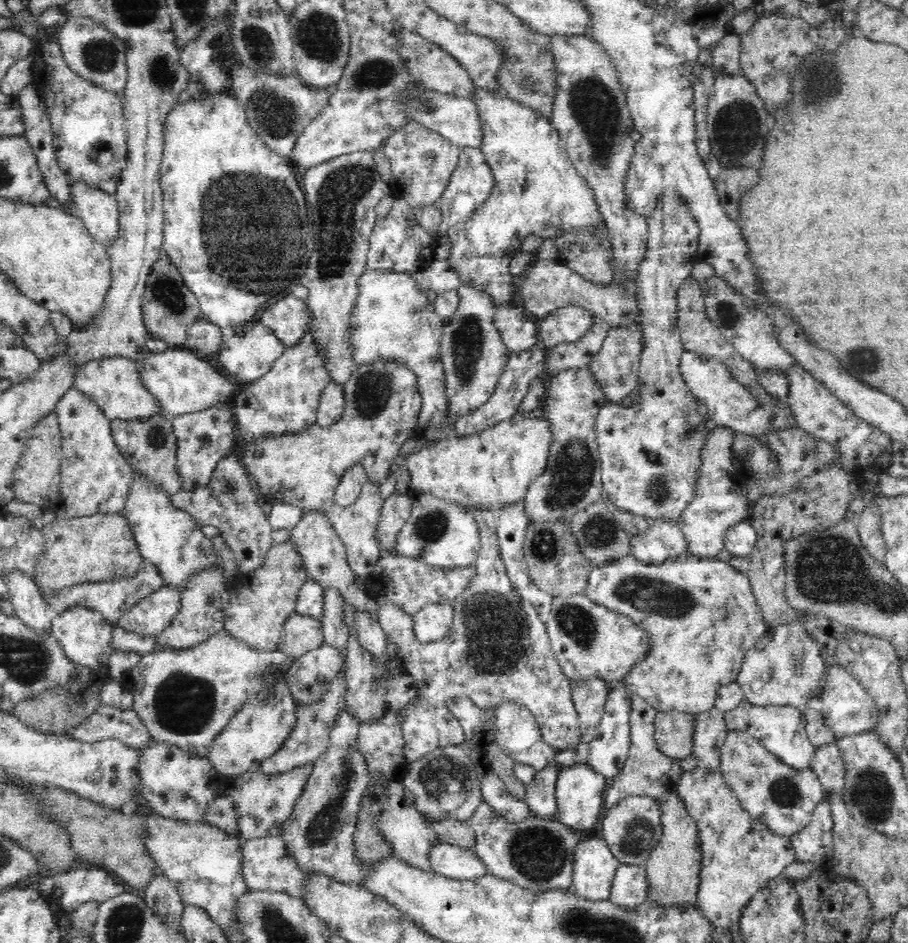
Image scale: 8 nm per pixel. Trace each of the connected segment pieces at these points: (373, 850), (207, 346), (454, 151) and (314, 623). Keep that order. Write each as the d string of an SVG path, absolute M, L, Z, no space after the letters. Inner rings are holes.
M363 807L356 817L354 848L357 858L372 863L391 854L391 848L376 829L376 824L368 814L368 810Z
M201 313L198 320L188 328L187 339L182 347L190 349L196 354L214 354L220 348L222 340L220 329L216 324L205 319Z
M406 121L383 142L382 148L390 162L394 196L404 197L411 206L424 201L438 201L452 173L459 163L461 146L446 140L437 132L429 131L416 121Z
M294 612L284 624L277 651L285 655L282 668L286 671L291 664L307 652L316 650L324 643L322 621Z

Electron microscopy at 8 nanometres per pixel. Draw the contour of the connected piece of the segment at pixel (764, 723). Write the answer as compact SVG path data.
M744 700L734 710L725 713L724 720L728 731L744 731L762 741L762 744L779 756L785 764L790 764L795 768L810 767L810 761L816 752L816 747L812 744L806 726L808 721L804 709L790 705L755 705L748 700Z

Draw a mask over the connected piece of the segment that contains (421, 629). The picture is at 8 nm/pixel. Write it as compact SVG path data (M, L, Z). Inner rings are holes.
M454 603L425 604L414 613L416 619L416 638L424 642L442 640L454 622Z

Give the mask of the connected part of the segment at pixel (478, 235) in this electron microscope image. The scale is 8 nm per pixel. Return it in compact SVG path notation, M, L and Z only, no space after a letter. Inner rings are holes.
M475 86L471 99L475 102L476 112L482 129L479 147L493 174L493 187L488 198L464 222L448 230L454 241L452 264L460 271L463 283L484 289L493 297L497 307L514 307L518 296L519 282L510 273L510 260L523 252L522 244L530 235L554 239L573 228L584 228L600 220L601 216L592 189L586 184L572 166L568 149L559 137L557 128L548 116L542 116L535 108L502 95L496 89Z

